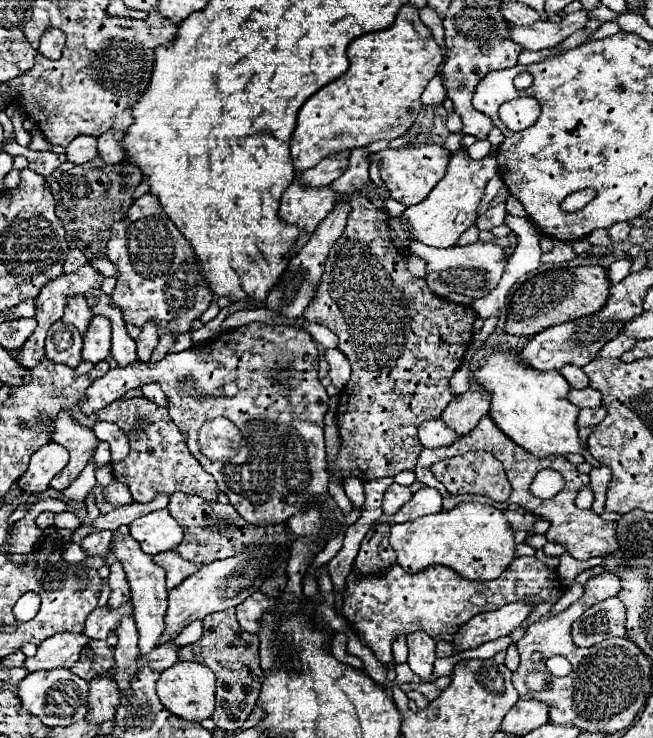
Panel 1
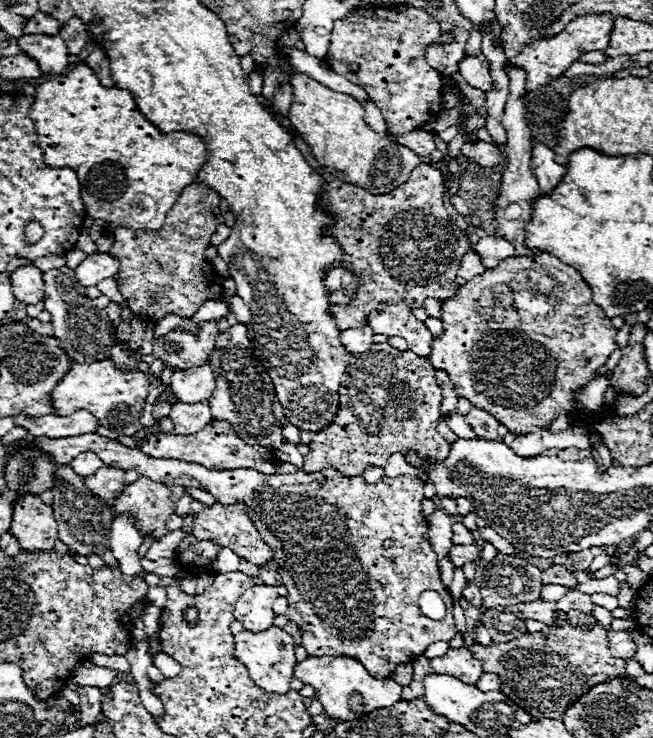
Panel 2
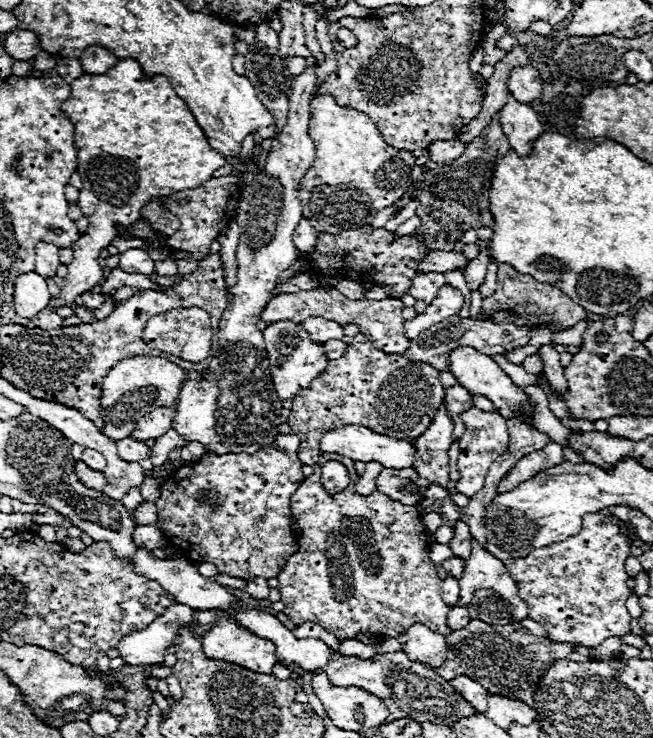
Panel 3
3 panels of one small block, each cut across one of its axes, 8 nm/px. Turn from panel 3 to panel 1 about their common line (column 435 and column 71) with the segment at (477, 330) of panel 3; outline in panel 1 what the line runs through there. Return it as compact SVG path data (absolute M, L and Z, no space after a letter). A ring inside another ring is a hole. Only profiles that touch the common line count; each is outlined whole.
M62 320L54 322L46 336L46 358L58 364L76 368L82 362L82 336L80 332L64 324Z

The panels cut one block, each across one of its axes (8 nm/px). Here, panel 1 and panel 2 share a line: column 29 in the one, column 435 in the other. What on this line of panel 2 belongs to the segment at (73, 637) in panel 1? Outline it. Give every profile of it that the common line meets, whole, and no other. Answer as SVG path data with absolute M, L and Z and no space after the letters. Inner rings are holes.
M468 648L448 650L444 656L430 660L436 674L454 674L454 678L462 678L462 682L476 686L482 676L482 664L472 656Z

